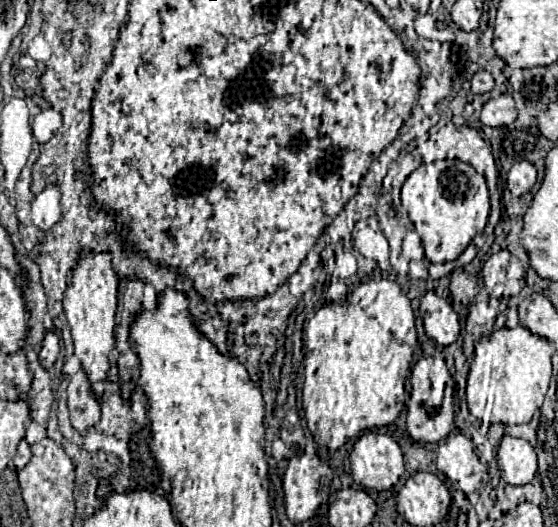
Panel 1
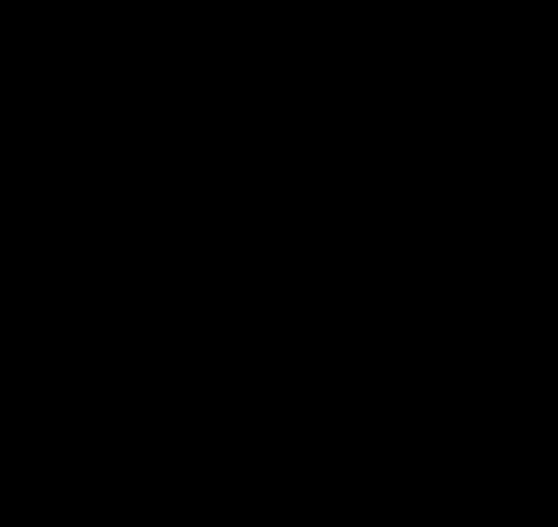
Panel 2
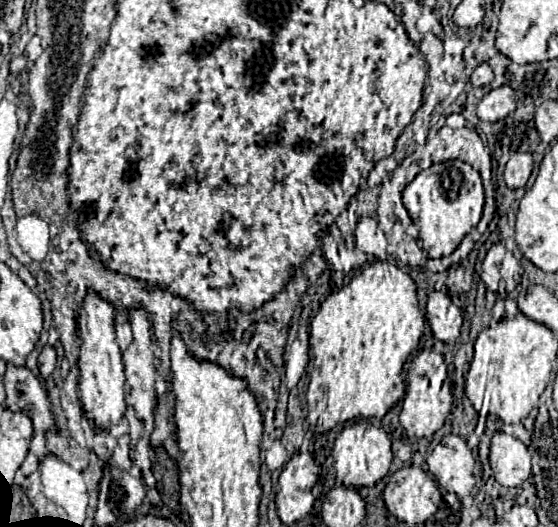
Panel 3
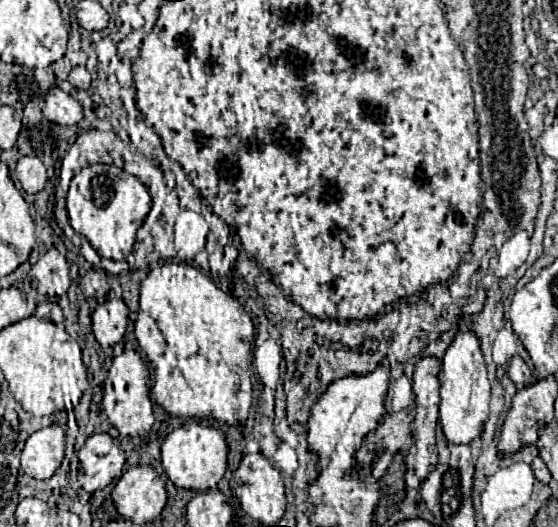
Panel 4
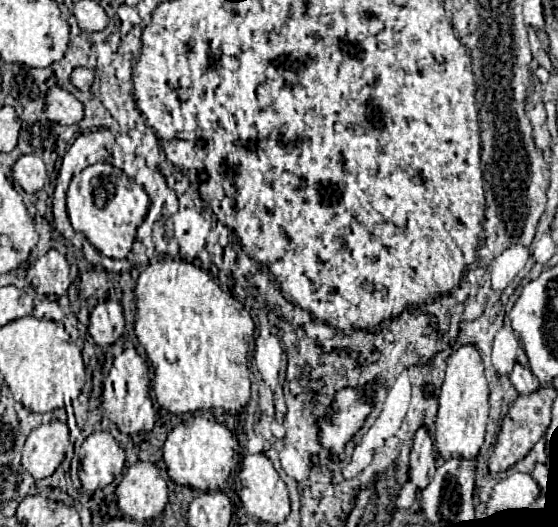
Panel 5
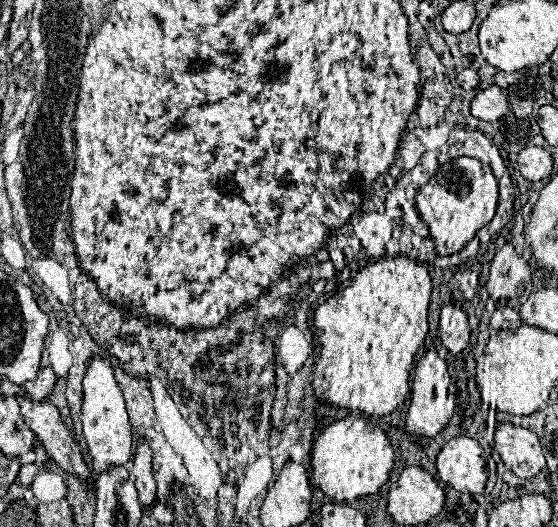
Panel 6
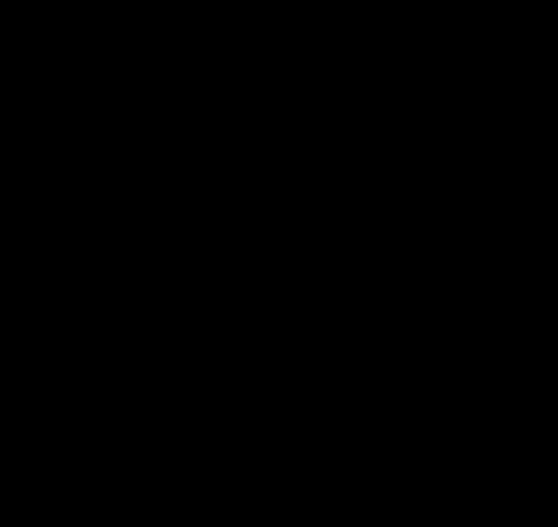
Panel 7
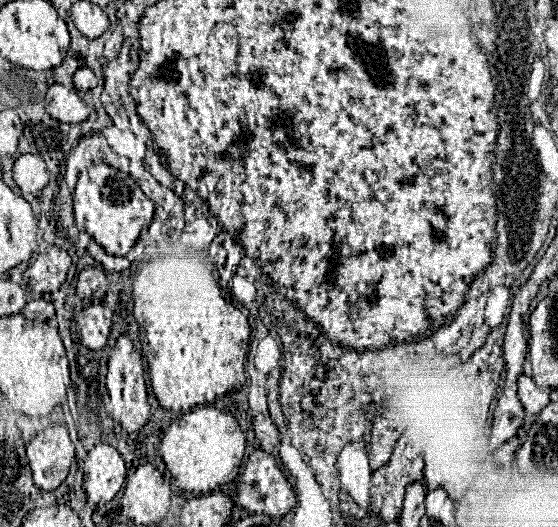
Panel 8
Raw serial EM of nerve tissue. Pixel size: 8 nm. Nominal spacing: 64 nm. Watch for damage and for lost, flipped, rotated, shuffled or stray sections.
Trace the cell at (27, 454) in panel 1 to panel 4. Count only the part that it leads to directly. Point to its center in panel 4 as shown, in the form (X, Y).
(540, 470)

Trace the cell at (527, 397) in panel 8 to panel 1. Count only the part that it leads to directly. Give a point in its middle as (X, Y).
(50, 348)

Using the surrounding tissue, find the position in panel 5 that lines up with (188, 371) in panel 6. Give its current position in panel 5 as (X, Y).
(367, 376)

